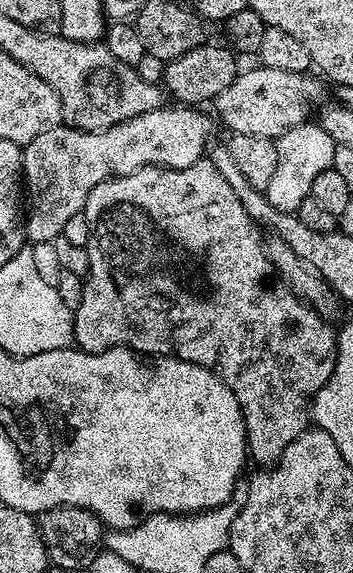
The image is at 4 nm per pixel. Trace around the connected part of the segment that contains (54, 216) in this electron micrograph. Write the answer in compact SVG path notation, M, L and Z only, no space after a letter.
M165 104L102 131L82 131L61 123L50 131L42 131L42 135L34 135L23 146L21 159L22 185L26 190L23 231L27 240L55 242L63 234L66 223L84 212L90 191L111 177L130 175L148 165L181 169L201 160L209 148L213 118L196 109L187 109L184 106L187 104L176 104L180 105Z

